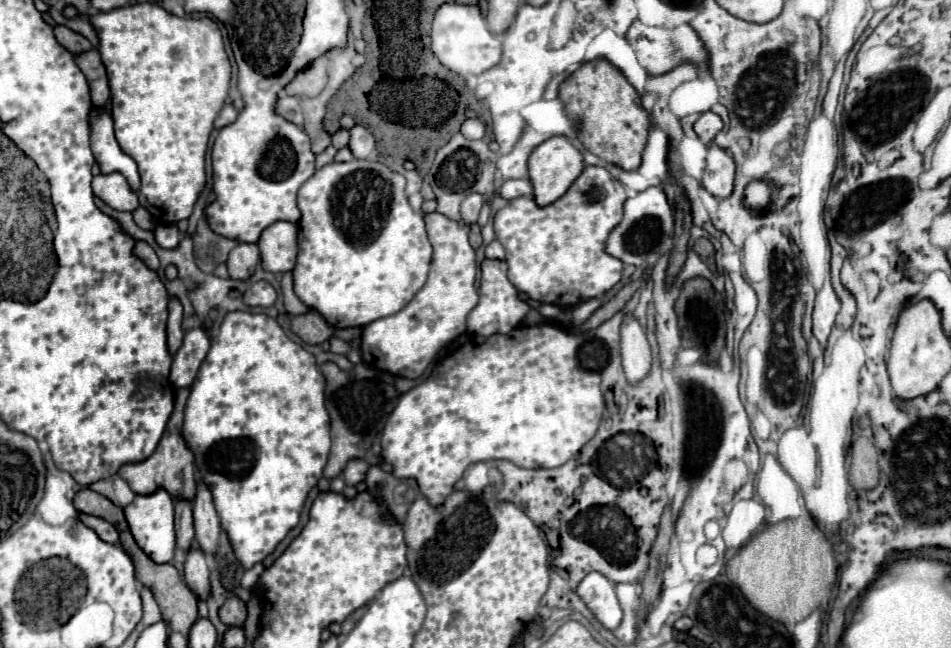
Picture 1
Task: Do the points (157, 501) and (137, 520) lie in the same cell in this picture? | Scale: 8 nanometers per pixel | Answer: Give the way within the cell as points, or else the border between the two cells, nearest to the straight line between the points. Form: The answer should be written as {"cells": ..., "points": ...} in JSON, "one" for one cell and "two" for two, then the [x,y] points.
{"cells":"one","points":[[145,509]]}

